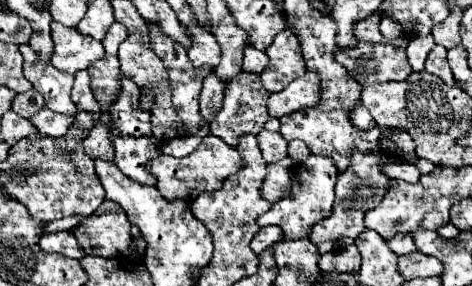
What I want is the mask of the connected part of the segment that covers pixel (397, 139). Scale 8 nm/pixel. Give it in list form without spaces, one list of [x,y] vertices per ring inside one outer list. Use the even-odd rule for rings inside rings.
[[[394,129],[388,139],[382,139],[378,151],[374,151],[374,153],[354,151],[354,159],[352,159],[350,167],[338,175],[336,201],[334,201],[332,215],[322,219],[320,223],[316,223],[308,235],[308,239],[318,247],[320,255],[330,253],[330,251],[340,251],[340,249],[352,245],[354,239],[358,237],[358,233],[364,231],[364,213],[368,209],[374,209],[382,201],[382,195],[386,193],[388,177],[382,173],[380,165],[386,161],[400,161],[400,163],[406,161],[402,157],[402,153],[408,153],[408,159],[416,159],[412,137],[406,131],[398,131],[398,129]],[[388,155],[390,155],[390,159],[388,159]]]

